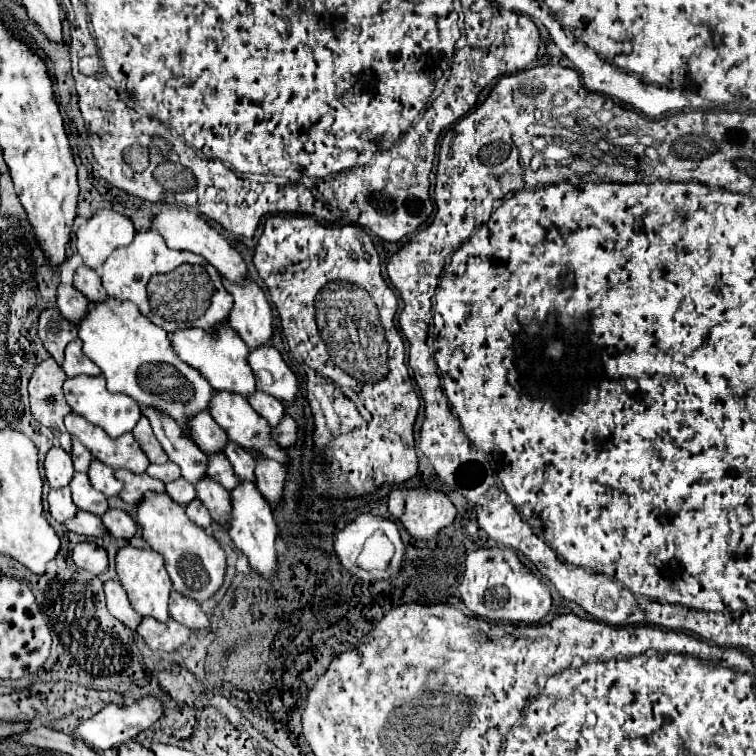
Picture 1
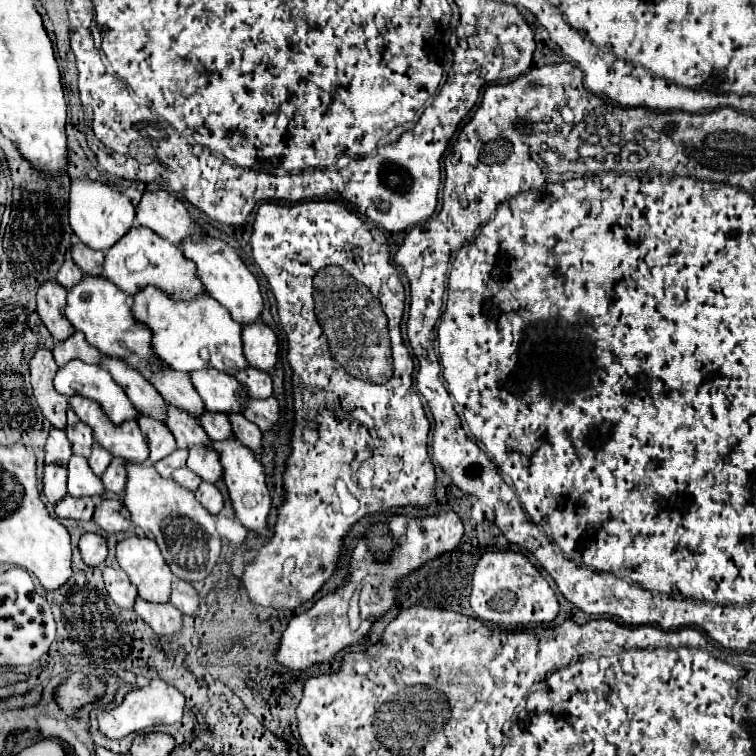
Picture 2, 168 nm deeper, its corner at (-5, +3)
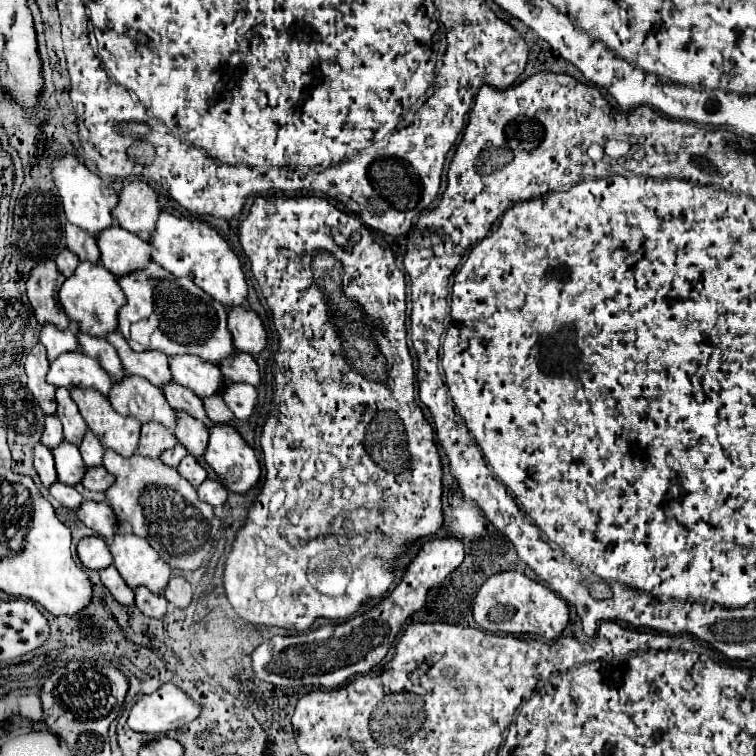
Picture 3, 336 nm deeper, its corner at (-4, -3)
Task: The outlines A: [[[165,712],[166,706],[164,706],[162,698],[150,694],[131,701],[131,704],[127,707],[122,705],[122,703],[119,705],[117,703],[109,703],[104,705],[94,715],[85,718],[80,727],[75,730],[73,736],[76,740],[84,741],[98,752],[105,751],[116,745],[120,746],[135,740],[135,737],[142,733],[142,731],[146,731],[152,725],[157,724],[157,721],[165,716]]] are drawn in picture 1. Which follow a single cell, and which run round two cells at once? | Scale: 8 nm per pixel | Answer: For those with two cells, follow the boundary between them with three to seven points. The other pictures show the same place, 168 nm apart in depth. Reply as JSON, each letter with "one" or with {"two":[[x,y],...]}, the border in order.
{"A":"one"}

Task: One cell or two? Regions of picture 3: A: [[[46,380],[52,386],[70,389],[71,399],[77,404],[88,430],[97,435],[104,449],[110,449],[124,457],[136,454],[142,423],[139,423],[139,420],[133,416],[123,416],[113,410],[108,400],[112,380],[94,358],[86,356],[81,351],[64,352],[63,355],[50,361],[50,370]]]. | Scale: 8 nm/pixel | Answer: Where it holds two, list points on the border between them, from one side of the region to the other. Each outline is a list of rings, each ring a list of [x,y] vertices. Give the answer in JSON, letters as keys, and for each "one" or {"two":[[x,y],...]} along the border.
{"A":{"two":[[69,388],[76,386],[91,387],[107,396]]}}

